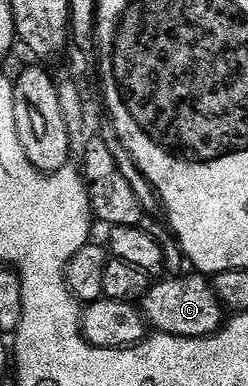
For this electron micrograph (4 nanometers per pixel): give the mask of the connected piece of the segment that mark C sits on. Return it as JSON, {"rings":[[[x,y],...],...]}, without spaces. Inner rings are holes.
{"rings":[[[183,274],[159,279],[151,283],[140,302],[142,315],[155,333],[164,336],[200,338],[212,336],[224,323],[224,309],[216,298],[213,283],[202,274]]]}

